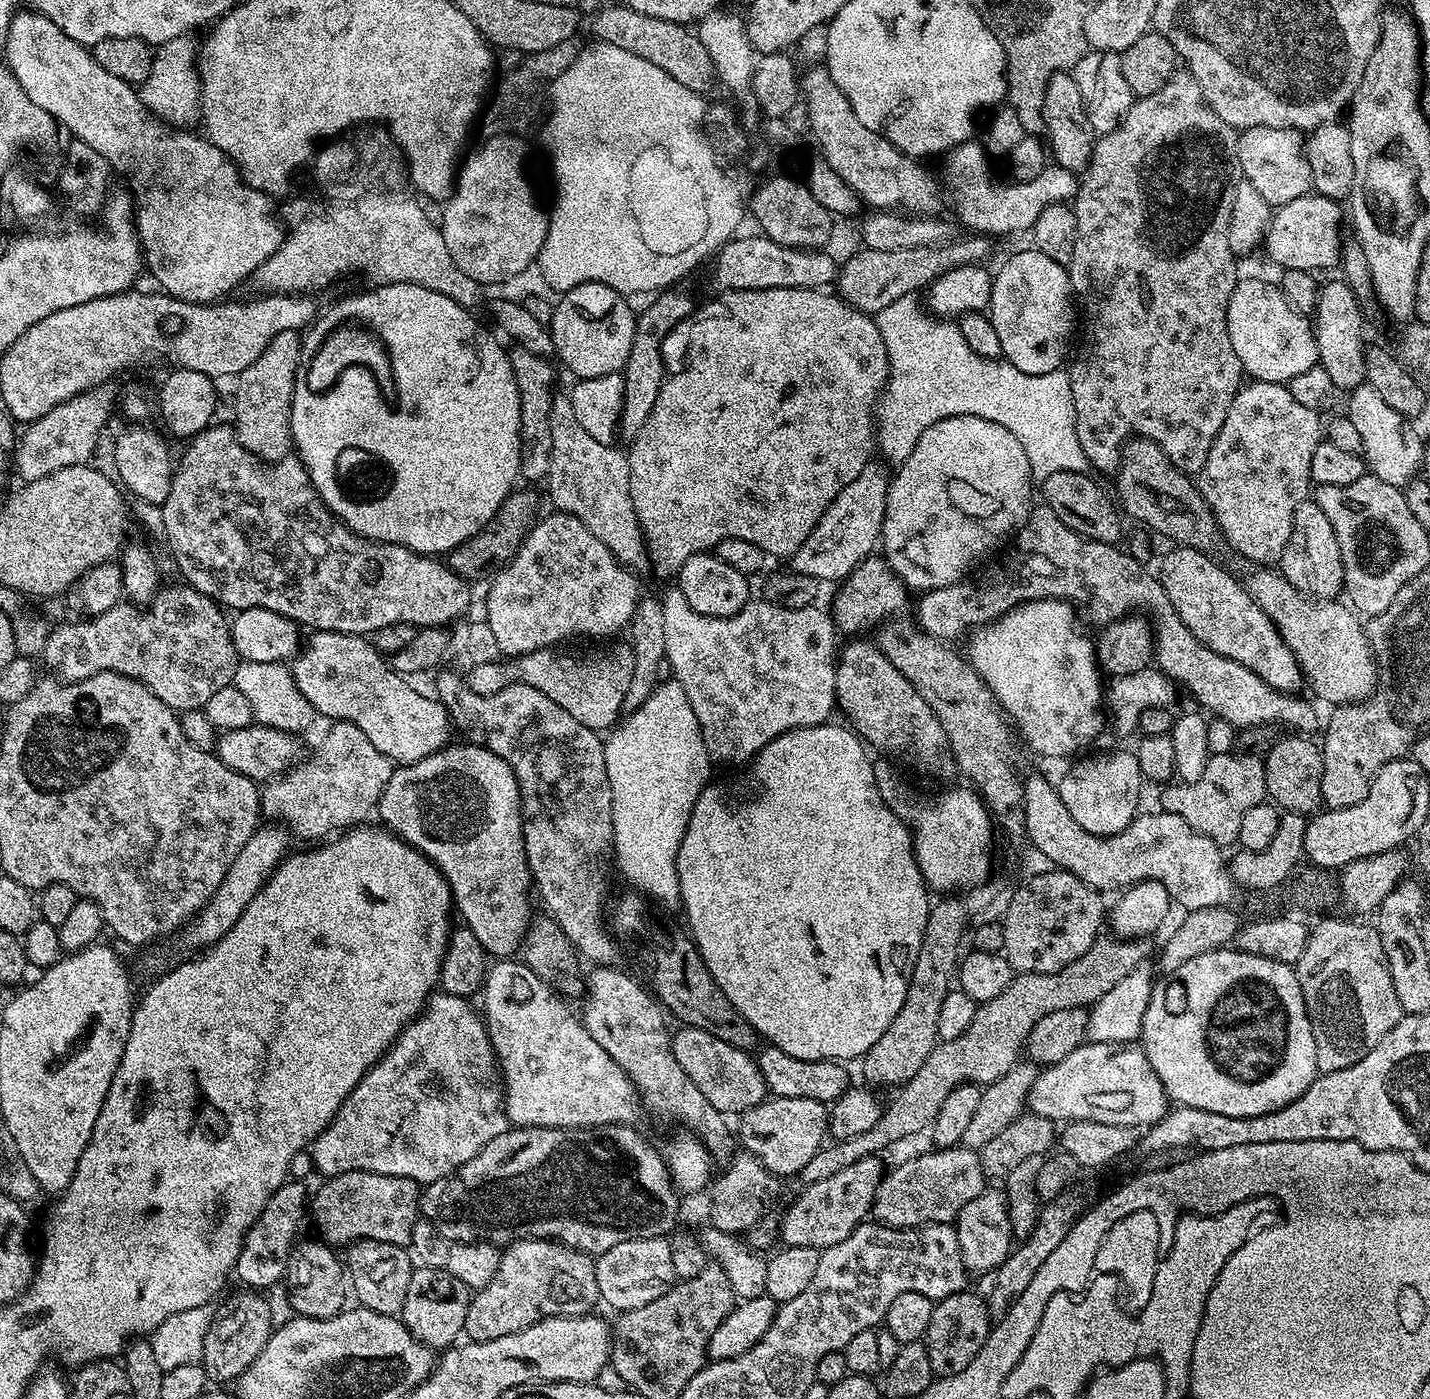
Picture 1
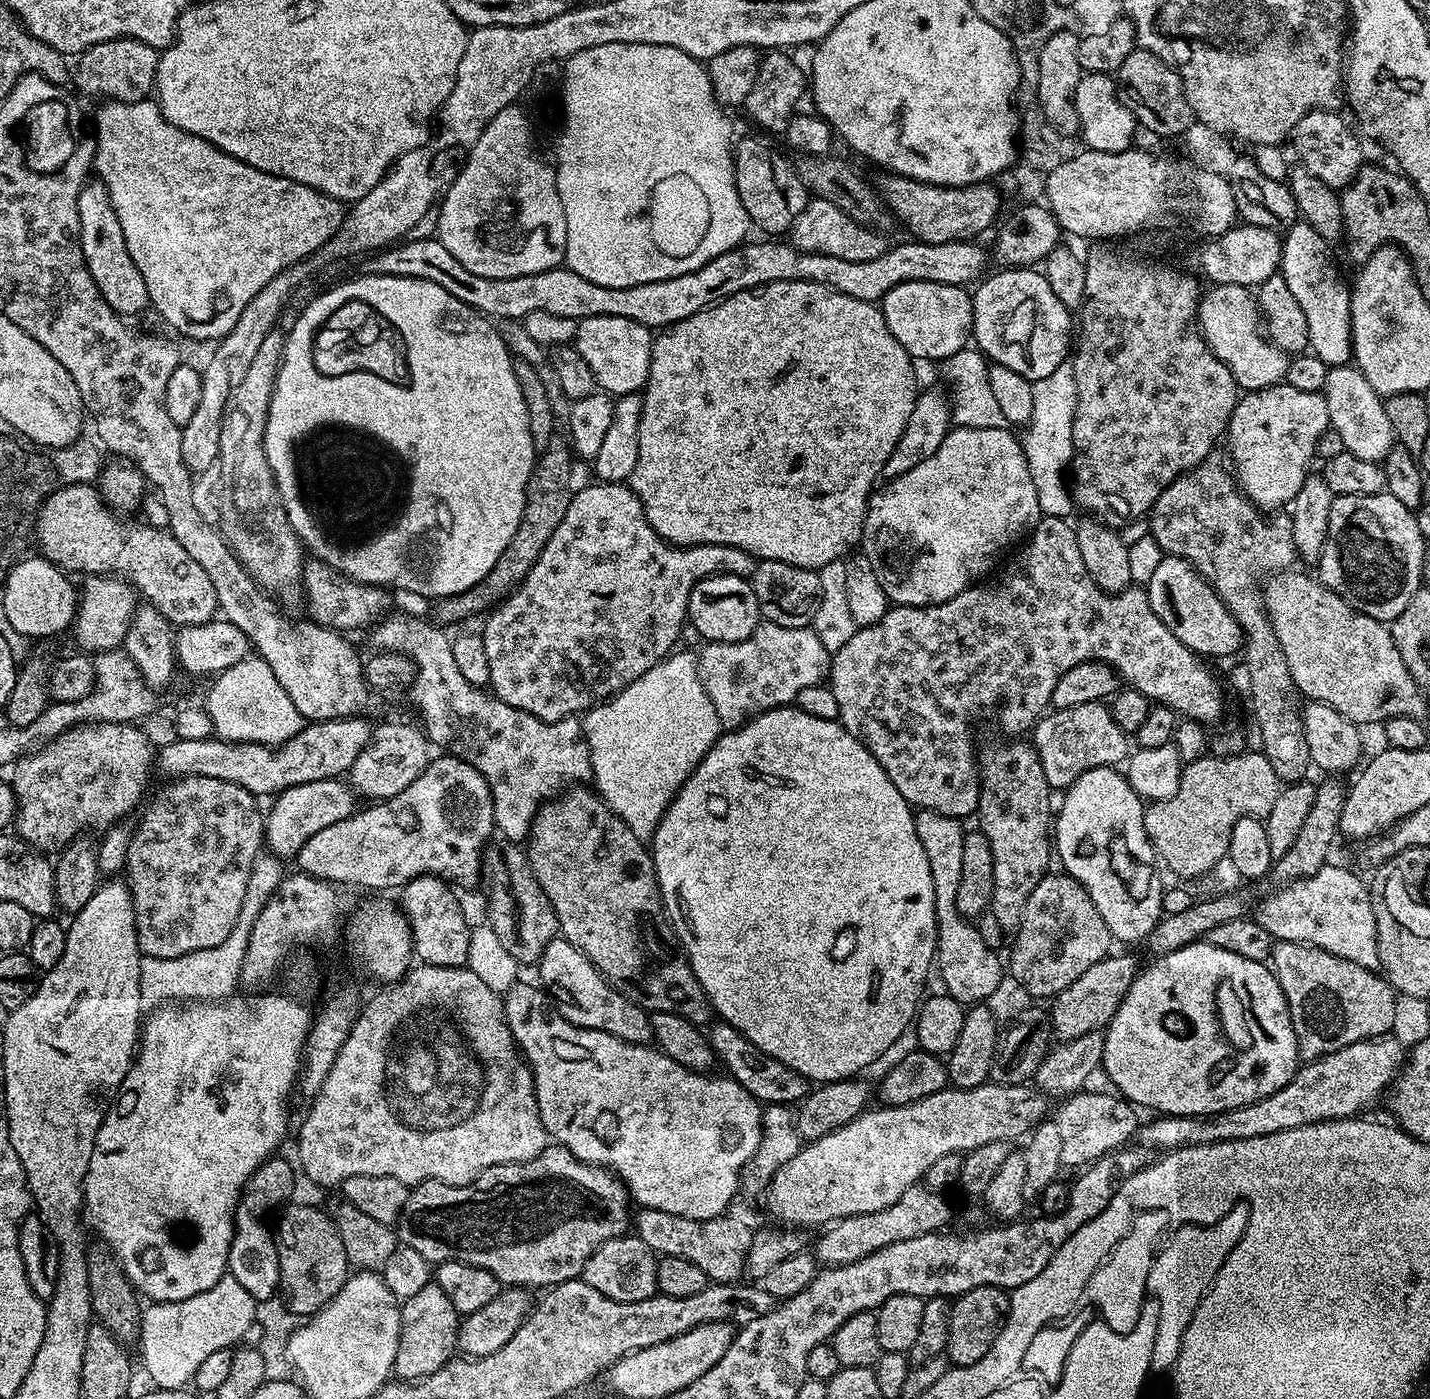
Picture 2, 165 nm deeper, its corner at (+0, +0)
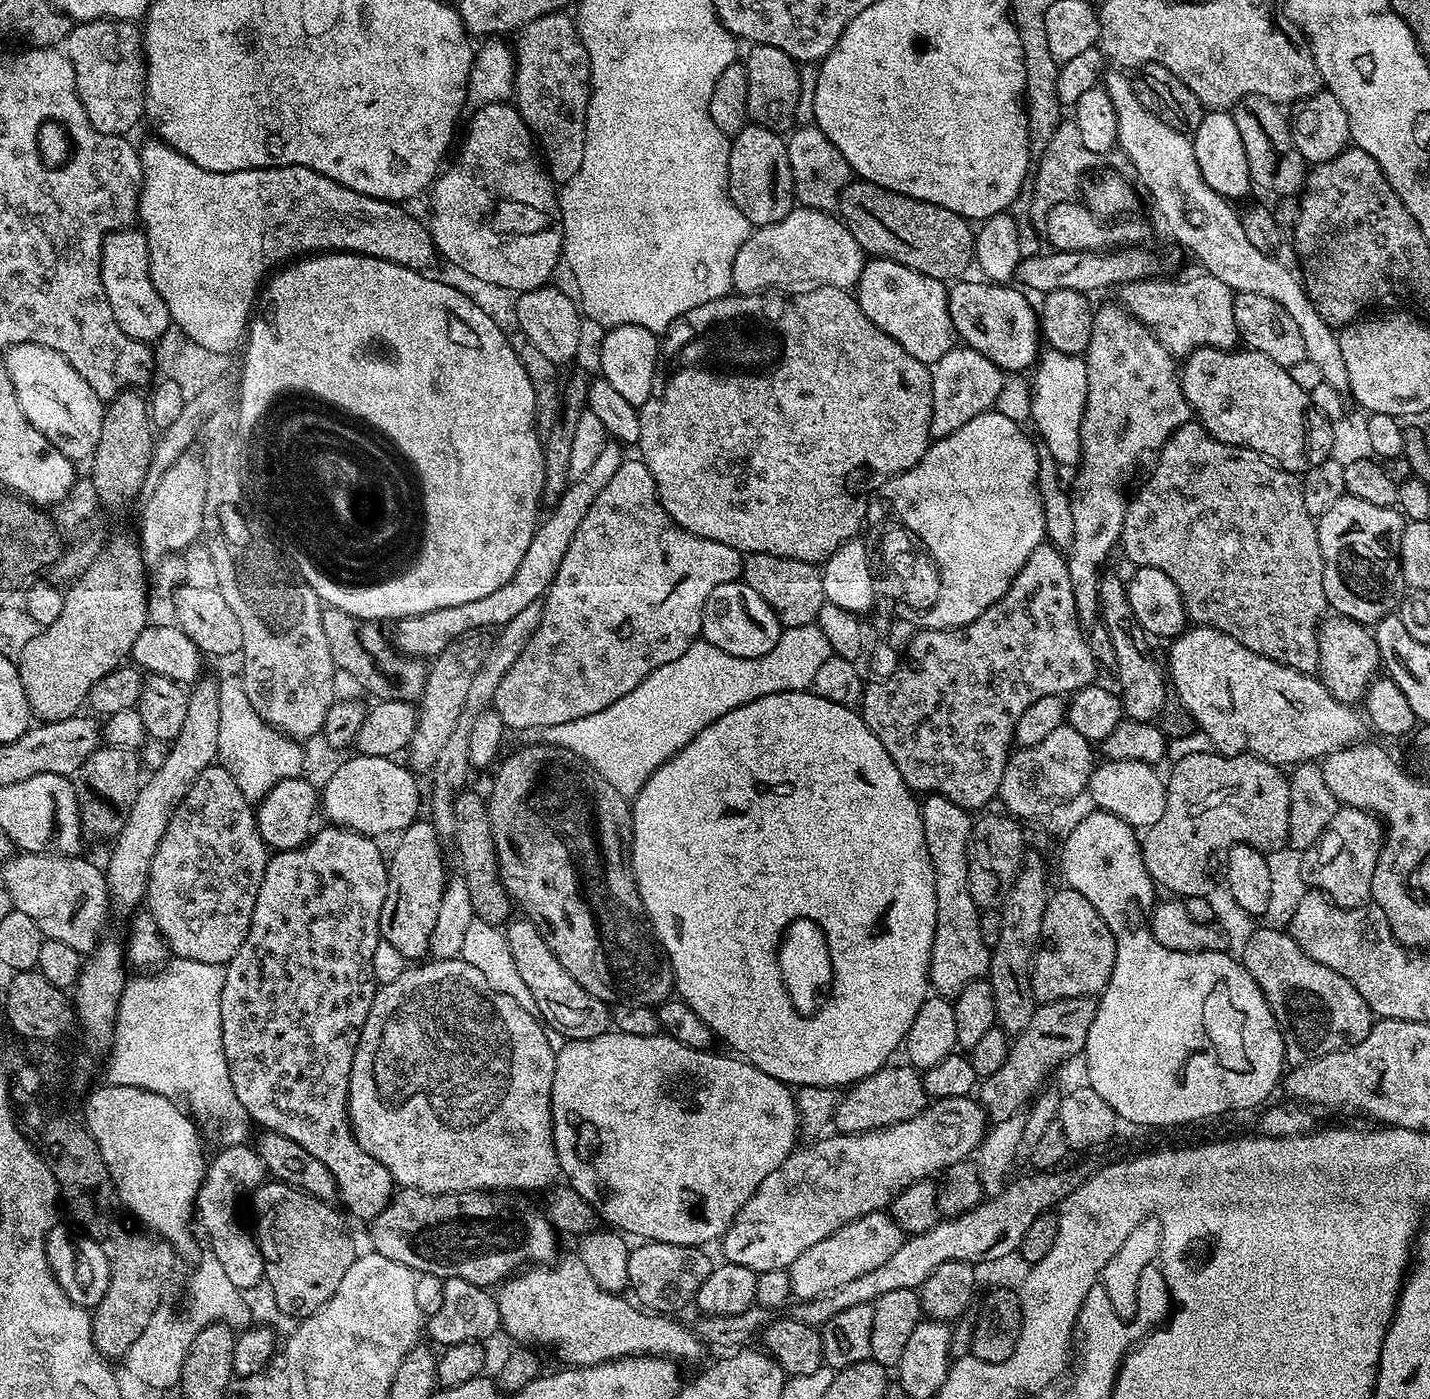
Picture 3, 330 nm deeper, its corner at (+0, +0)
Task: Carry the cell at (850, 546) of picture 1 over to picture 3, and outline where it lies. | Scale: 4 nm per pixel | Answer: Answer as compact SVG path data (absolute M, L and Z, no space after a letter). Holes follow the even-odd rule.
M953 346L938 362L931 365L932 370L932 417L930 418L930 437L941 440L946 434L954 434L958 426L966 426L970 418L989 411L992 403L1000 400L1000 391L1006 386L1005 373L998 365L978 350L967 346Z

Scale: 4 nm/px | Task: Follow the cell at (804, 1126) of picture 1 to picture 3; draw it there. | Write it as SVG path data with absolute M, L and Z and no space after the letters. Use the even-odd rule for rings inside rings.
M885 1066L870 1074L865 1080L851 1085L848 1092L836 1102L836 1113L832 1119L835 1131L840 1134L873 1132L875 1128L889 1128L892 1124L914 1118L923 1108L928 1107L930 1098L924 1089L921 1073L911 1066L892 1068Z

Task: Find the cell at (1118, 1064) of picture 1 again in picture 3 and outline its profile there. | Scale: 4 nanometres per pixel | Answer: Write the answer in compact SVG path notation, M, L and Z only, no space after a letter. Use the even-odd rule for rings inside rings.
M963 1096L962 1098L932 1100L928 1107L923 1108L914 1118L910 1118L906 1122L892 1124L889 1128L875 1128L873 1132L857 1132L855 1134L828 1134L804 1146L808 1148L803 1148L803 1146L797 1147L788 1155L786 1162L782 1162L782 1166L778 1166L778 1170L773 1170L771 1174L766 1174L766 1179L763 1180L762 1186L758 1186L758 1190L754 1190L754 1194L746 1202L746 1206L742 1206L742 1210L738 1210L738 1214L732 1220L732 1224L724 1231L722 1237L722 1245L724 1244L723 1259L730 1264L746 1266L746 1270L754 1270L758 1274L766 1270L787 1270L791 1268L794 1258L798 1258L798 1254L802 1254L802 1250L810 1250L810 1246L815 1246L818 1242L822 1242L822 1238L834 1234L842 1226L854 1222L866 1214L885 1211L892 1201L895 1200L896 1195L902 1190L906 1190L906 1186L910 1186L919 1180L935 1177L937 1174L943 1173L944 1169L951 1166L954 1162L969 1159L975 1153L976 1147L984 1140L985 1131L986 1113L980 1107L979 1099L972 1096Z

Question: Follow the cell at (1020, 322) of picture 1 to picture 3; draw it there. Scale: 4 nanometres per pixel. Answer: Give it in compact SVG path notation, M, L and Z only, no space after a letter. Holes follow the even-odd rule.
M968 279L955 281L948 291L948 309L957 337L967 347L990 358L1001 371L1011 374L1030 368L1040 352L1039 317L1033 304L1017 287Z

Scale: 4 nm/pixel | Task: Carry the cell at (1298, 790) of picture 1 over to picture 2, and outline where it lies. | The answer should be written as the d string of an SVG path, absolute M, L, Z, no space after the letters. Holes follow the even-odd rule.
M1207 456L1198 467L1182 473L1177 480L1170 482L1170 486L1166 486L1166 490L1162 490L1160 497L1152 503L1152 536L1161 548L1161 553L1189 560L1218 594L1218 598L1222 598L1230 614L1234 614L1238 626L1244 632L1242 657L1244 656L1244 664L1248 667L1248 680L1252 683L1252 716L1260 727L1259 747L1270 766L1274 766L1274 774L1279 780L1300 782L1305 779L1304 771L1310 768L1304 718L1298 704L1296 708L1295 702L1292 701L1294 685L1290 666L1286 666L1286 654L1282 654L1282 646L1278 646L1278 638L1274 634L1268 611L1264 608L1262 595L1262 577L1265 573L1269 570L1288 570L1295 565L1292 563L1297 563L1292 525L1287 515L1265 514L1248 501L1248 497L1241 492L1240 485L1236 483L1233 473L1226 467L1225 457L1221 456Z

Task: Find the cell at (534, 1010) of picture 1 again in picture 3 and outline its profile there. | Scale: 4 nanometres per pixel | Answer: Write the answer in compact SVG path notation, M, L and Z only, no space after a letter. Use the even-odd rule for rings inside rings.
M615 1030L604 1032L598 1038L569 1040L563 1046L565 1048L561 1047L556 1054L552 1087L552 1133L563 1179L568 1179L565 1180L567 1187L586 1198L597 1217L608 1223L605 1225L629 1237L640 1236L636 1238L644 1242L657 1240L678 1246L708 1246L711 1240L719 1241L738 1210L742 1210L754 1190L762 1186L766 1174L778 1170L778 1166L782 1166L782 1162L786 1162L788 1155L797 1147L798 1117L793 1089L743 1058L732 1054L723 1056L717 1050L690 1050L690 1046L682 1046L682 1042L663 1034L638 1038L638 1034L622 1034Z

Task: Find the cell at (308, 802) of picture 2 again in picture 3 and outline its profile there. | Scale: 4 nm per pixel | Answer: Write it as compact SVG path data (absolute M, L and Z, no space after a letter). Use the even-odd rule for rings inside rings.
M352 754L352 757L341 759L339 766L337 766L337 770L334 773L334 778L330 779L330 782L327 782L326 785L322 789L322 795L324 797L321 798L320 804L324 807L324 816L329 825L339 826L342 828L349 828L350 830L354 830L355 832L362 833L363 836L371 836L373 838L381 838L380 836L388 836L393 832L393 834L399 834L404 831L405 828L409 828L411 824L416 823L418 817L421 815L420 812L420 784L418 781L417 773L413 772L411 767L399 764L399 759L390 757L390 756L362 756L359 754Z

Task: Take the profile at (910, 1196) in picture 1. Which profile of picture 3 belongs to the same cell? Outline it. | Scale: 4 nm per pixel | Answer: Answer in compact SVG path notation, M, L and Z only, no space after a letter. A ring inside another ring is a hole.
M887 1211L871 1212L842 1226L794 1258L791 1268L787 1269L793 1297L800 1302L813 1300L833 1292L835 1288L846 1286L848 1282L854 1282L854 1278L862 1278L862 1274L870 1274L870 1270L887 1262L905 1239L906 1234Z

